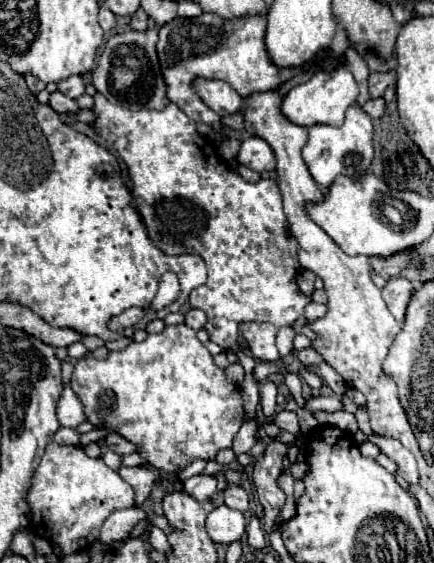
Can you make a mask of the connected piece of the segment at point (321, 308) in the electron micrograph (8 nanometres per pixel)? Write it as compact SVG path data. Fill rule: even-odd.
M311 302L311 304L307 304L307 308L305 308L305 320L307 320L307 324L323 318L325 314L327 314L327 306L325 306L325 304Z

